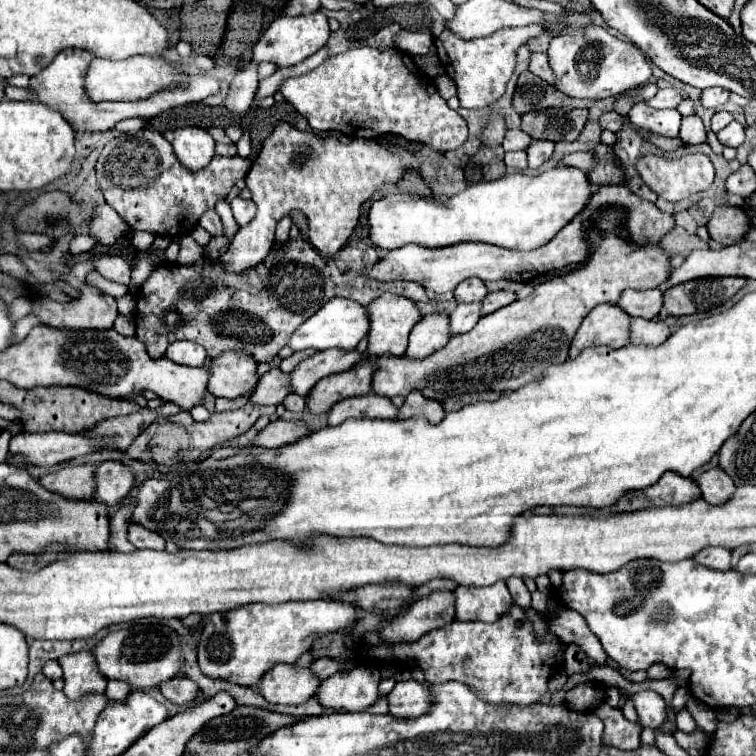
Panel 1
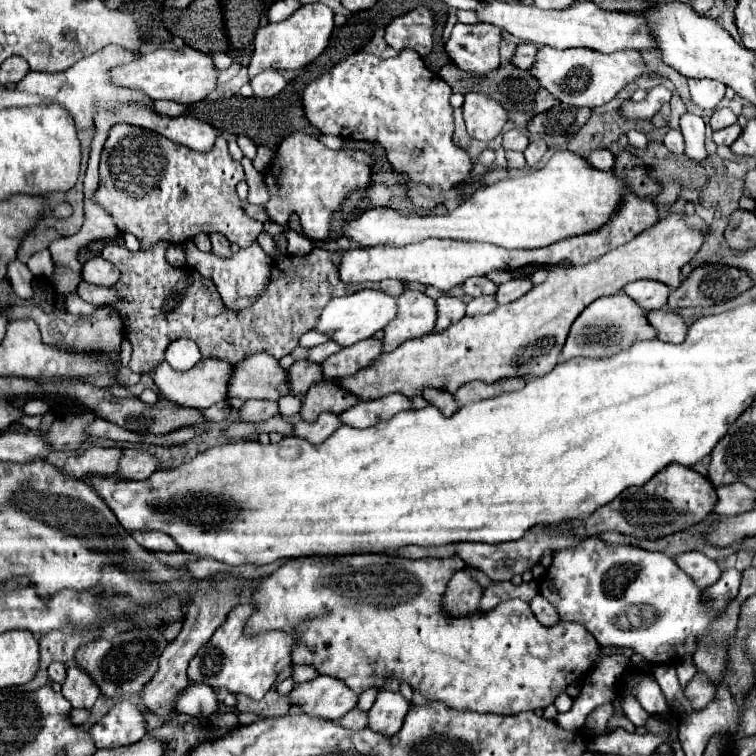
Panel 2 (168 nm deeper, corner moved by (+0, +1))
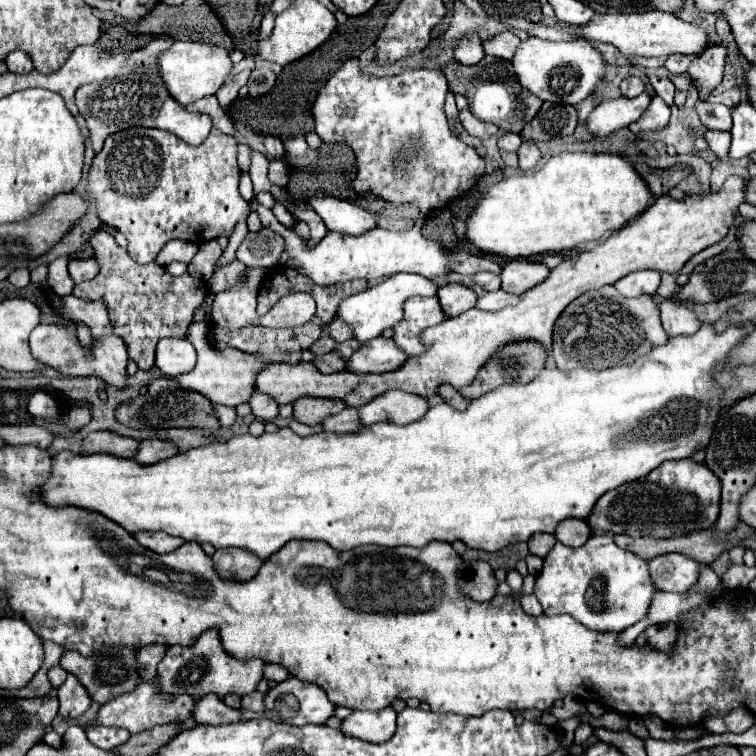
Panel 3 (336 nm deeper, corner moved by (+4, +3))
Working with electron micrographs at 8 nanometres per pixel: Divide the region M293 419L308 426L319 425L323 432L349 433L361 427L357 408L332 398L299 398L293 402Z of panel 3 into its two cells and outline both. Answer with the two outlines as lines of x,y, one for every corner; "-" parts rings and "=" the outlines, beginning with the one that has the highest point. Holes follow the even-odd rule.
304,396
293,402
293,419
314,427
325,418
342,412
346,407
343,400
=
347,406
342,412
325,418
319,424
323,432
349,433
361,427
357,408

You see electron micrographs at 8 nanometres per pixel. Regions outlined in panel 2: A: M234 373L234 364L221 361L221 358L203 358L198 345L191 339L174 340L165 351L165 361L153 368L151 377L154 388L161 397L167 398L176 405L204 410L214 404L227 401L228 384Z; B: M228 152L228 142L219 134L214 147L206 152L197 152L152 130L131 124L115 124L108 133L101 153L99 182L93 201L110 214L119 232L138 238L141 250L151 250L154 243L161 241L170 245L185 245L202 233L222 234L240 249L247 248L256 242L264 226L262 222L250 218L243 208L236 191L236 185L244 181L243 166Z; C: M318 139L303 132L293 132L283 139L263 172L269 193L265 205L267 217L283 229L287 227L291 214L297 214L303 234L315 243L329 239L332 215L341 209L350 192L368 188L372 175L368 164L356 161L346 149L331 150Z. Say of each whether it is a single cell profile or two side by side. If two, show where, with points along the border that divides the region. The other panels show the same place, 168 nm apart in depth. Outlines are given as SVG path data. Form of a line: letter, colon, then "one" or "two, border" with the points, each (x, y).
A: two, border (202, 359), (187, 370), (173, 369), (165, 360)
B: one
C: one

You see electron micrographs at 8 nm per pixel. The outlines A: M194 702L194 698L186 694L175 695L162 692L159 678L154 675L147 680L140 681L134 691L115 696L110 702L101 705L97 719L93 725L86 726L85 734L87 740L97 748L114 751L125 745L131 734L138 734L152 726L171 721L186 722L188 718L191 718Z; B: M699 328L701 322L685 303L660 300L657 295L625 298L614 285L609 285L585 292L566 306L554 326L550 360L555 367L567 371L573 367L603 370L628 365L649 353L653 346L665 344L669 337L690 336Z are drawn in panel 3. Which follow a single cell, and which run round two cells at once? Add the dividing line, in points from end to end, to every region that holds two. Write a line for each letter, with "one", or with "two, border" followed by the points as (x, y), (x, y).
A: two, border (94, 724), (115, 725), (123, 727), (131, 733)
B: two, border (660, 300), (658, 303), (659, 320), (668, 337)

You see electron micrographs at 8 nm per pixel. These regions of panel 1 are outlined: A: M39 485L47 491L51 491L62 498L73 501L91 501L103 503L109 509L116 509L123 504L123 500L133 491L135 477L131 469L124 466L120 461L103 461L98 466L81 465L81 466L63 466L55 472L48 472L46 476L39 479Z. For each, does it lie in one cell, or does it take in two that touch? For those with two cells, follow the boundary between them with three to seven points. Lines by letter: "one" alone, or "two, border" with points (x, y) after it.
A: two, border (97, 466), (93, 474), (94, 489), (91, 496), (92, 499)

